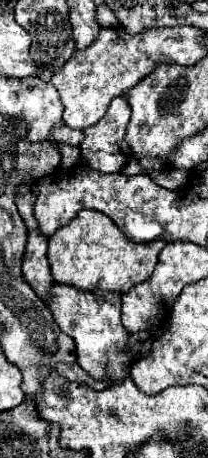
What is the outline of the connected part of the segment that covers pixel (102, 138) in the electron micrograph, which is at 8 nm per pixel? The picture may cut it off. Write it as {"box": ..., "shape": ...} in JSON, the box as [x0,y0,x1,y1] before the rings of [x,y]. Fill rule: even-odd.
{"box":[81,97,133,173],"shape":[[[115,97],[105,117],[85,129],[81,143],[83,161],[101,173],[117,173],[133,157],[131,147],[125,143],[125,129],[131,117],[129,103],[123,97]]]}

